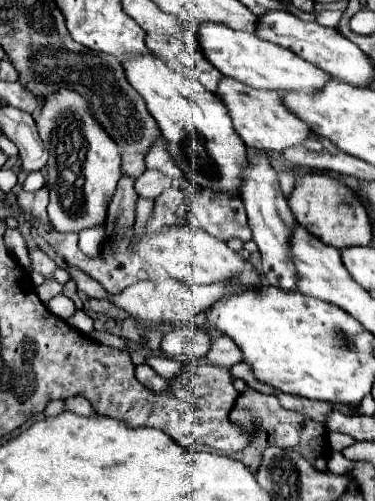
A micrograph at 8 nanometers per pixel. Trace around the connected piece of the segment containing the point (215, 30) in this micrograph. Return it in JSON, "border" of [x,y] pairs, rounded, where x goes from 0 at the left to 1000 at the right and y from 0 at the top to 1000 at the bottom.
{"border":[[[477,42],[477,50],[488,50],[493,62],[504,62],[504,58],[525,62],[525,82],[531,82],[552,122],[568,134],[579,134],[595,150],[627,154],[680,178],[717,178],[717,182],[739,182],[744,190],[760,190],[771,182],[835,186],[877,162],[877,150],[867,142],[808,122],[797,110],[787,110],[781,102],[771,102],[760,94],[696,82],[675,66],[605,58],[605,50],[584,50],[573,42],[536,42],[536,46]]]}

